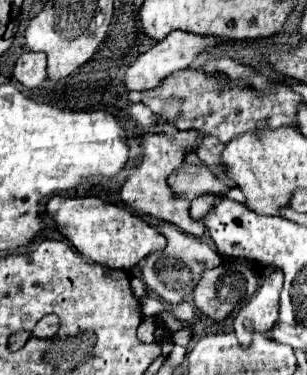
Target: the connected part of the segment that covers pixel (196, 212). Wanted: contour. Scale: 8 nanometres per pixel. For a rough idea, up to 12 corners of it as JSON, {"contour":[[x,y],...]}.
{"contour":[[199,196],[191,202],[191,218],[203,224],[217,196]]}

